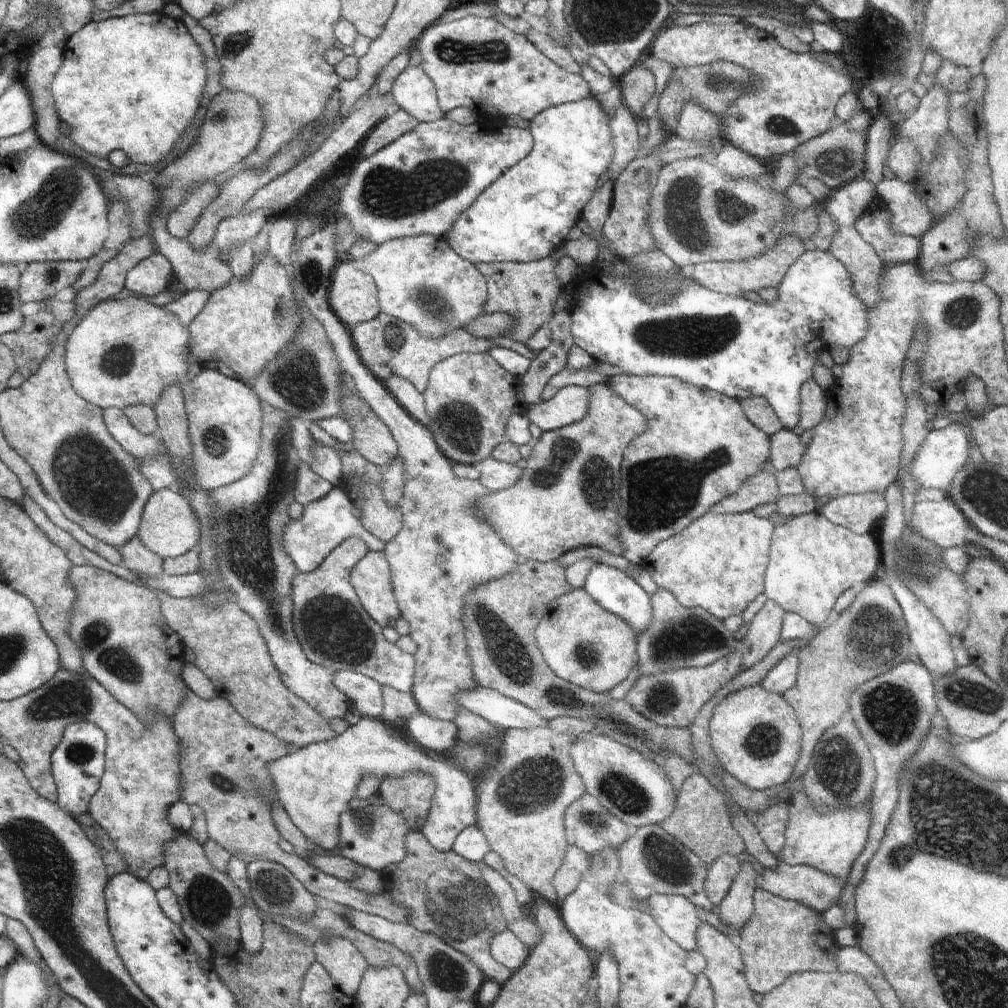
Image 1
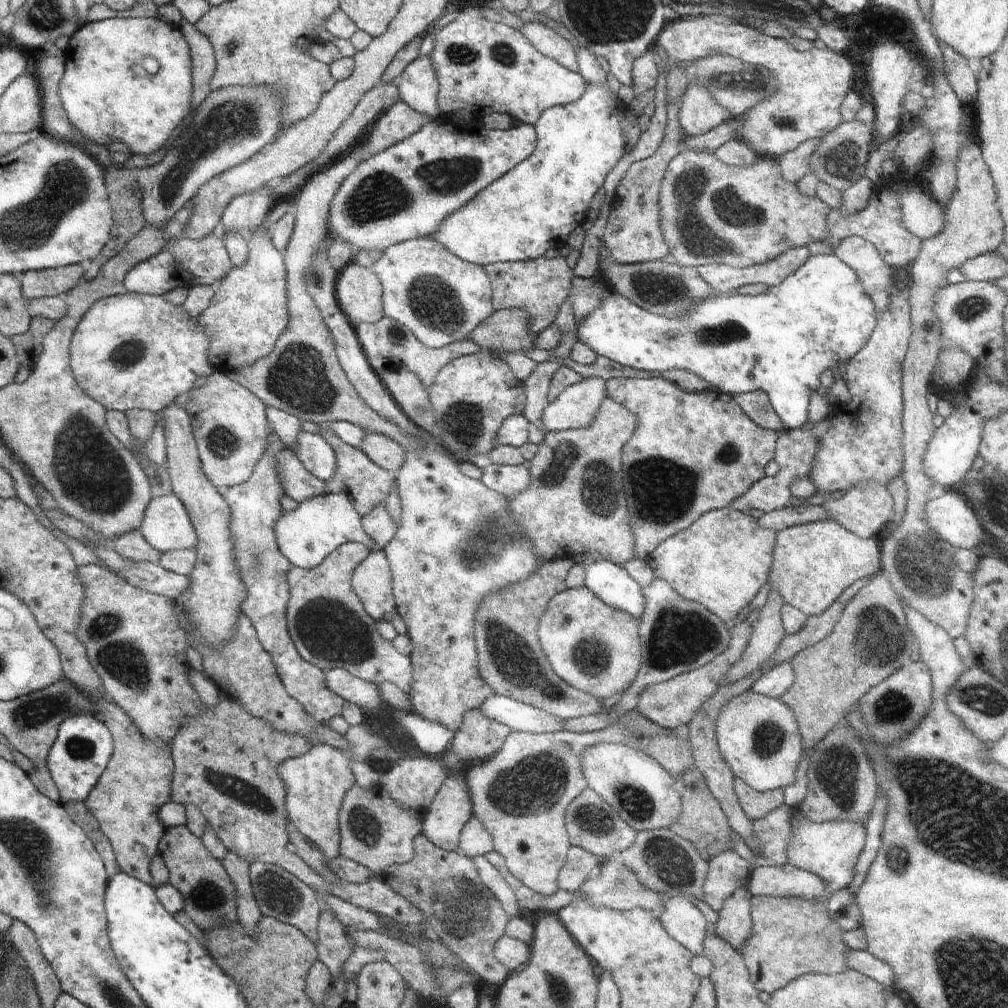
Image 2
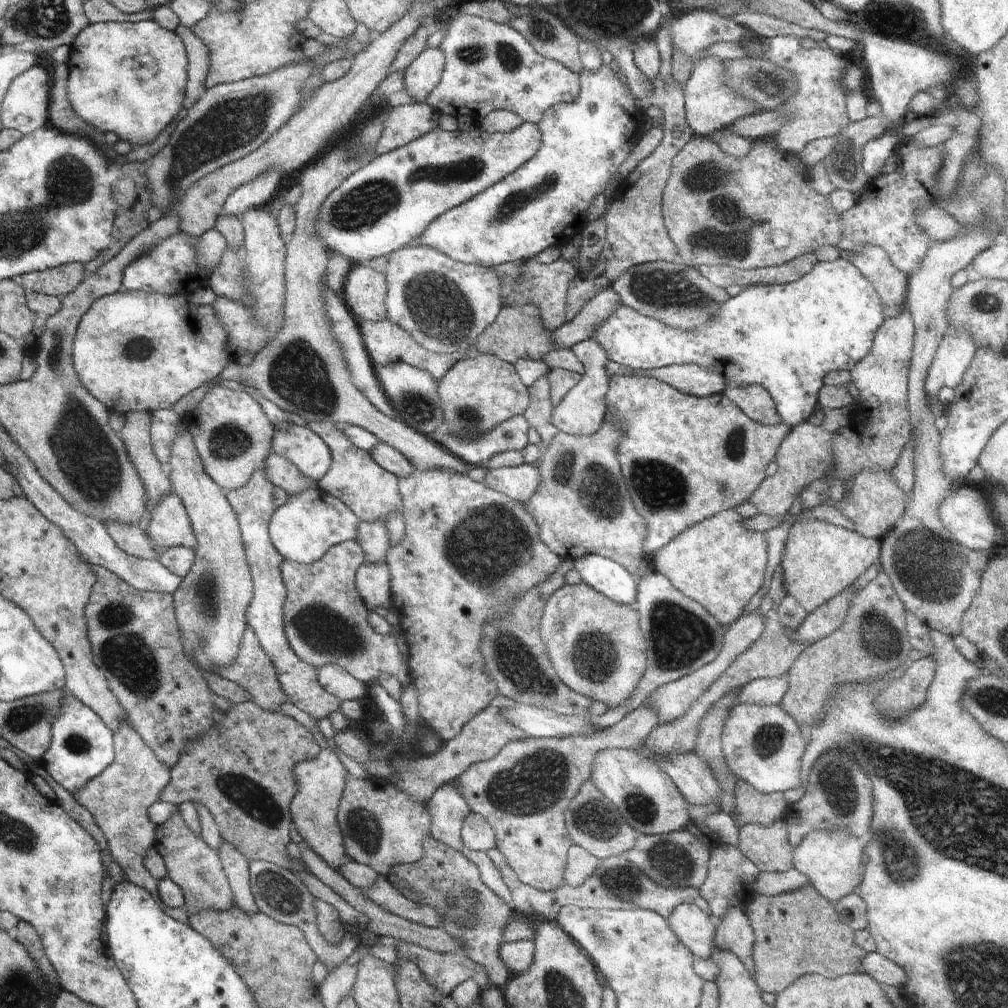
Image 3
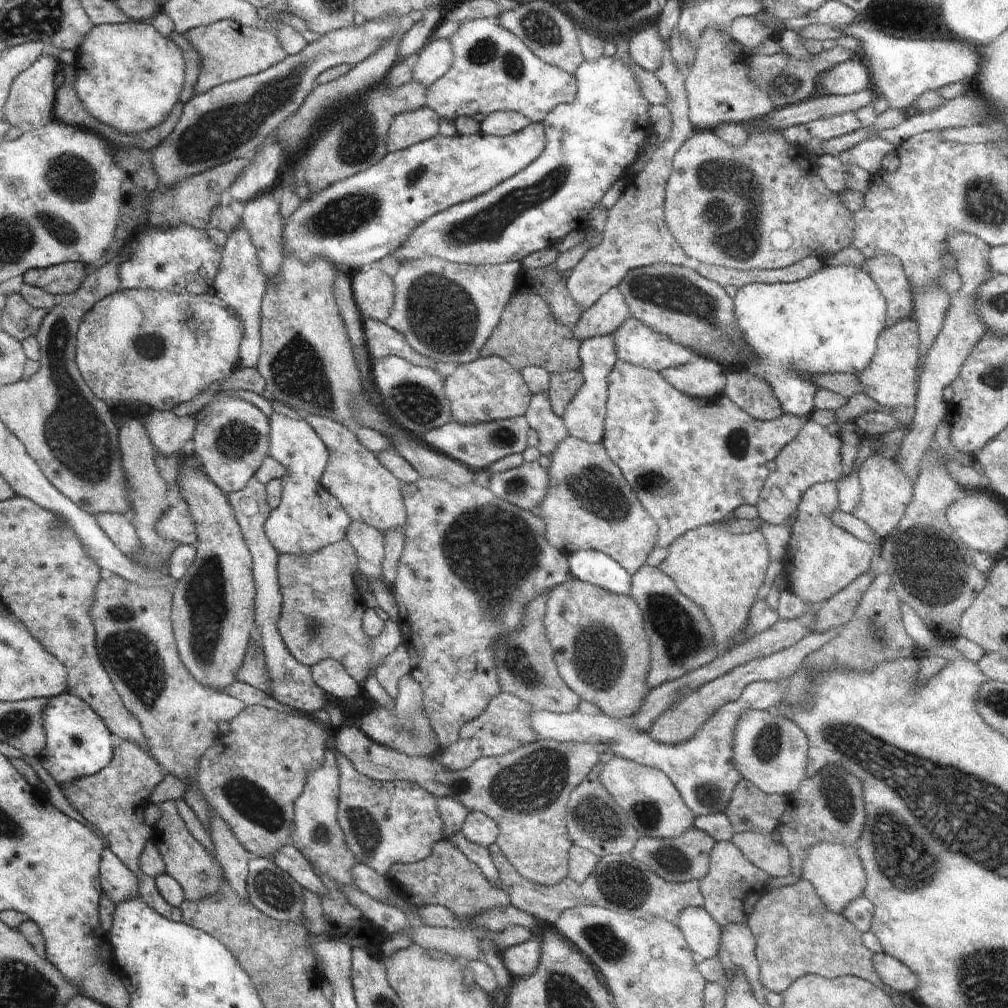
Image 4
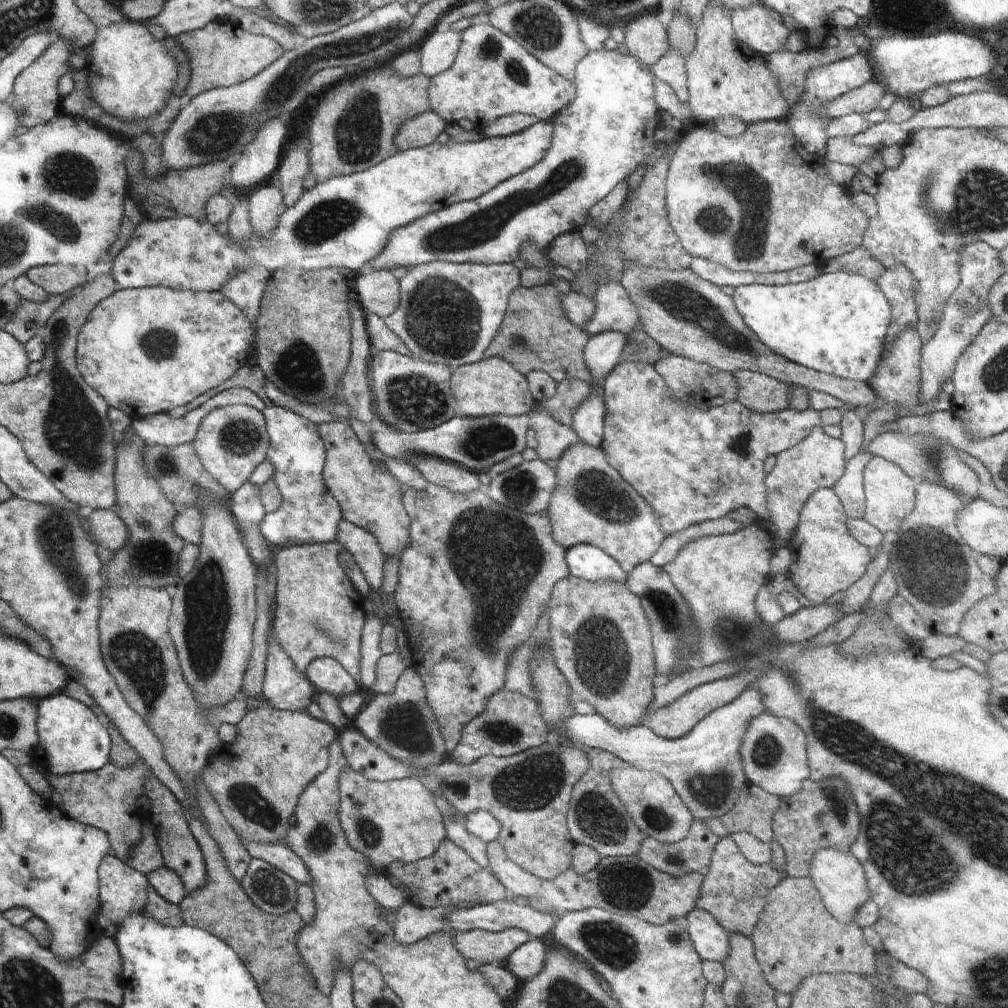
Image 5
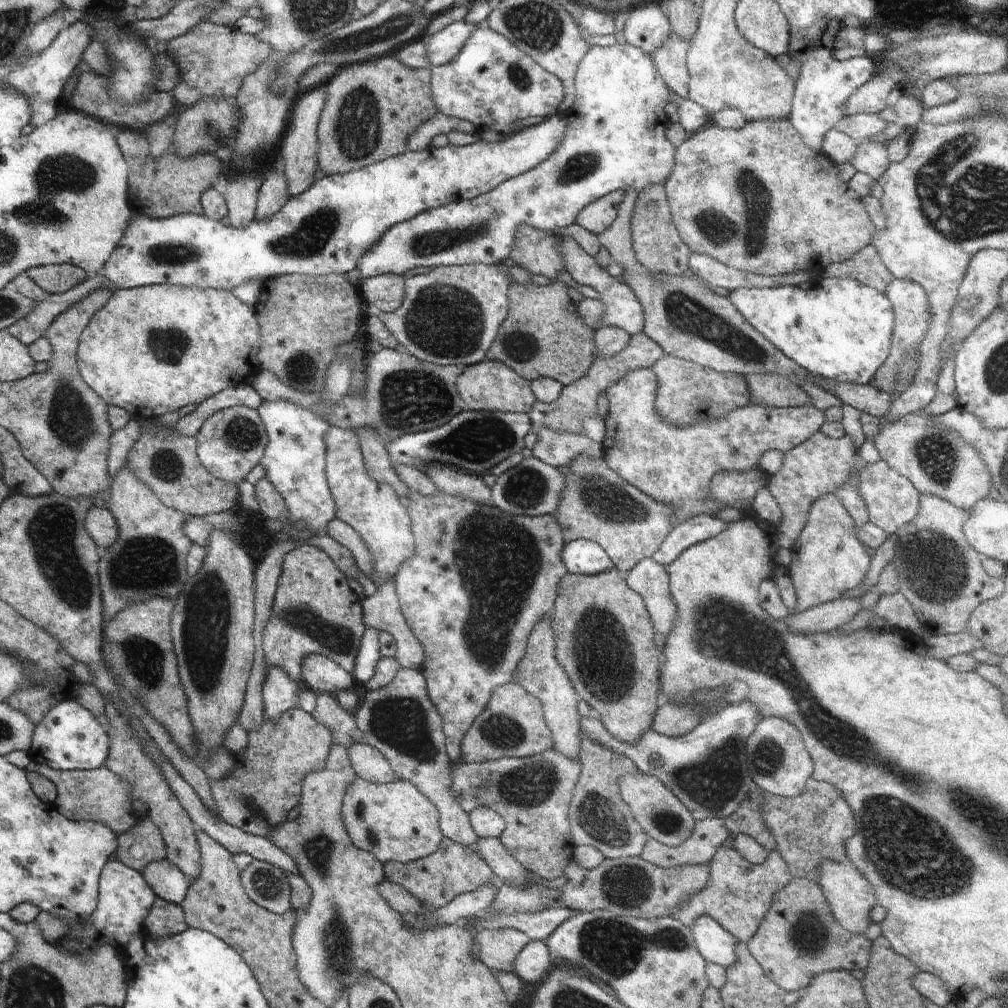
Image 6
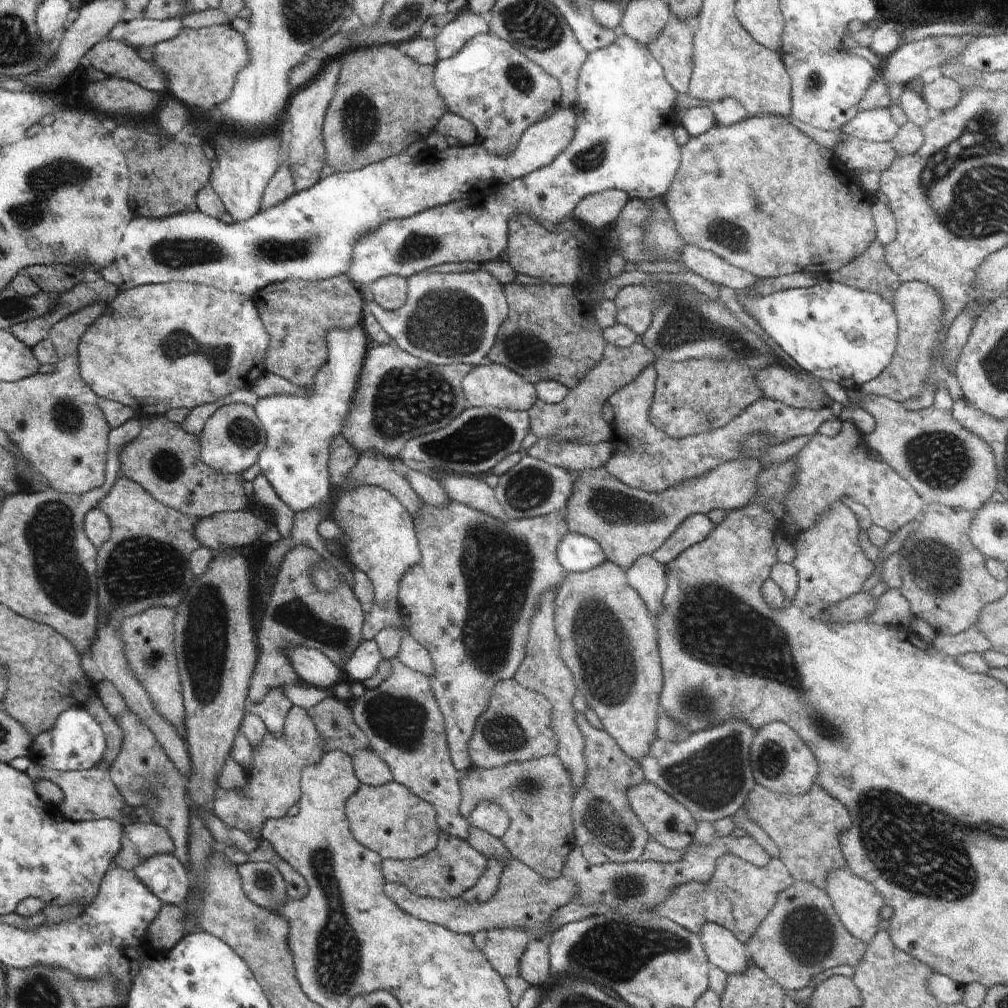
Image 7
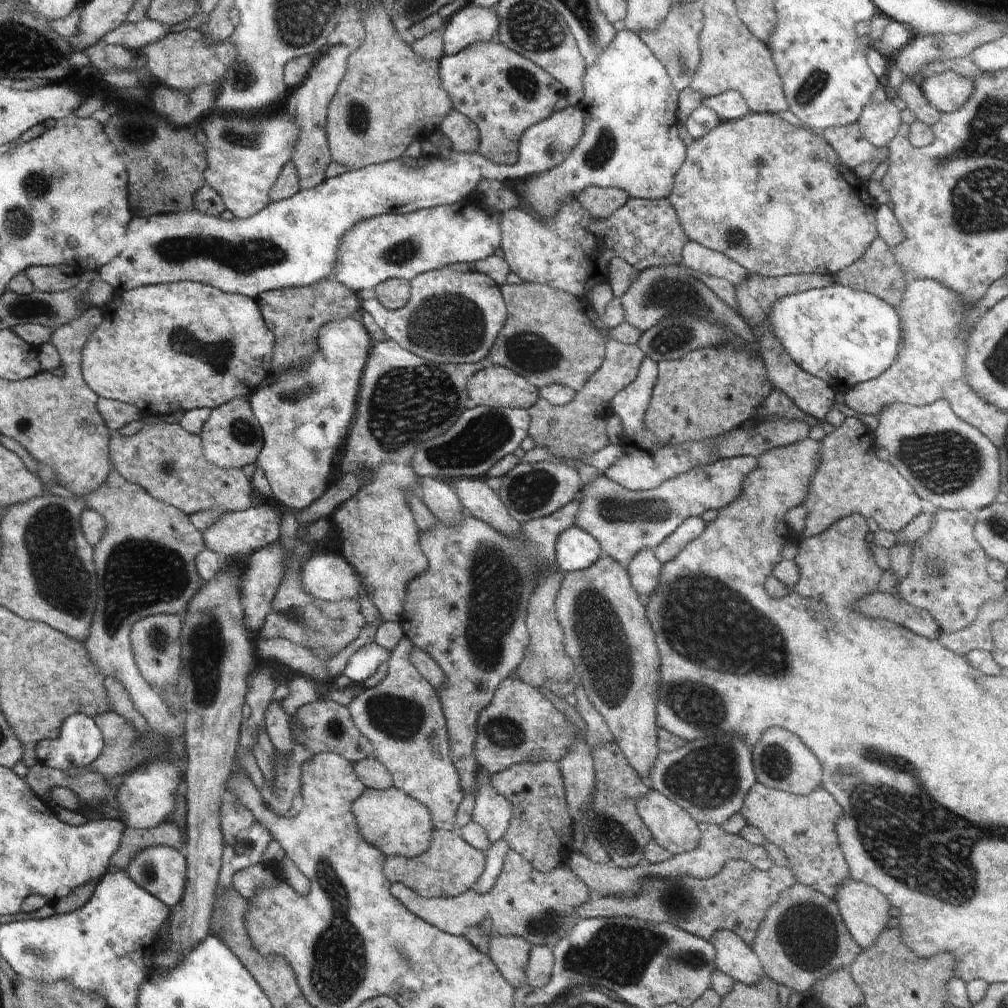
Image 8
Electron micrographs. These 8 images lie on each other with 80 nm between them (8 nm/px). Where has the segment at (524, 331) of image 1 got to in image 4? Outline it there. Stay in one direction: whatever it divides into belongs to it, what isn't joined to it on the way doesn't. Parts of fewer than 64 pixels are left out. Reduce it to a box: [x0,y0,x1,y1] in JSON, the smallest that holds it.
[514,268,583,327]

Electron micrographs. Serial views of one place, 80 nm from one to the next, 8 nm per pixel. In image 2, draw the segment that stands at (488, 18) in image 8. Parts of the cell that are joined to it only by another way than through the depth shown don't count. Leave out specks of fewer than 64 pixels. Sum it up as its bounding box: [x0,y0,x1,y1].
[395,55,444,120]

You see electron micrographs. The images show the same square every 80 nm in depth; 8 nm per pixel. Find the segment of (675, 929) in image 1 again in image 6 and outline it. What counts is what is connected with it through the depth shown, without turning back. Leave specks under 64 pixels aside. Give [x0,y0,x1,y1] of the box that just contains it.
[691,917,737,969]

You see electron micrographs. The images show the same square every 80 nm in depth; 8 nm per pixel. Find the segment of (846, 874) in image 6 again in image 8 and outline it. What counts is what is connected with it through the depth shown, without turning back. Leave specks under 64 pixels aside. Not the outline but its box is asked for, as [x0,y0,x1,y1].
[835,878,892,949]

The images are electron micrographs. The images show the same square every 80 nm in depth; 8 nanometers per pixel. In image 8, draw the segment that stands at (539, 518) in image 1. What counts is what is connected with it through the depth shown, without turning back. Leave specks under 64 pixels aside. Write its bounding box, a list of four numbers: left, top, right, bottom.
[574,457,757,566]

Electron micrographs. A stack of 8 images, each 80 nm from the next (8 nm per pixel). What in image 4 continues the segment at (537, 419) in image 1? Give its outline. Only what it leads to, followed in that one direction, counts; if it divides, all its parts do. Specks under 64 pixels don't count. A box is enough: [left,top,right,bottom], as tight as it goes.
[562,335,619,444]

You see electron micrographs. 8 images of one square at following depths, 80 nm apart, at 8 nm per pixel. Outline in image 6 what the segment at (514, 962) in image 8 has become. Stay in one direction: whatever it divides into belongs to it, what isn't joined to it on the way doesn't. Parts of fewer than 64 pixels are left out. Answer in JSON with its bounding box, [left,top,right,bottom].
[473,927,531,973]

